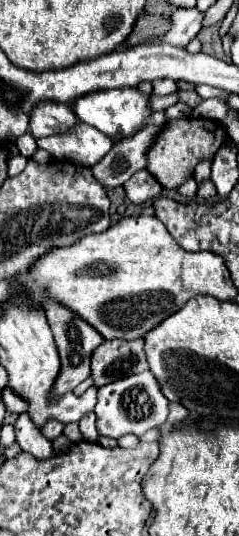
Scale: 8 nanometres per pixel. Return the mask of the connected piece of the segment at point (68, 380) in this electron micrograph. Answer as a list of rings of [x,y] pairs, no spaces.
[[[47,301],[47,305],[43,305],[43,309],[45,309],[47,323],[53,331],[59,359],[61,359],[59,377],[55,379],[55,383],[51,387],[51,399],[55,401],[61,395],[73,391],[81,381],[85,381],[91,375],[91,369],[89,369],[91,353],[95,351],[95,347],[99,347],[103,343],[103,337],[99,337],[99,333],[95,333],[95,329],[91,329],[91,325],[87,325],[87,321],[83,321],[81,317],[75,317],[75,313],[71,313],[71,309],[63,309],[63,305],[55,305],[55,301]]]

